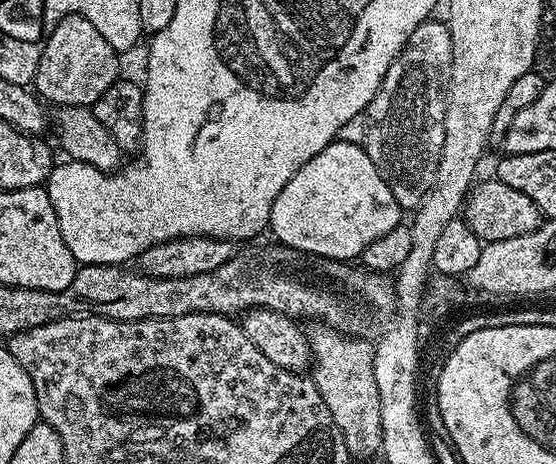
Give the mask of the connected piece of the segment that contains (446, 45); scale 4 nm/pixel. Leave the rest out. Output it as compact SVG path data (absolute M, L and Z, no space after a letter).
M428 19L422 21L417 27L417 31L413 31L413 35L409 35L407 46L395 56L393 63L389 67L389 71L385 75L385 79L381 83L381 87L377 91L377 95L371 104L365 110L367 118L367 139L365 148L369 159L373 159L373 163L377 167L377 171L385 179L385 183L389 187L389 191L393 191L393 199L397 199L400 210L414 211L418 208L419 204L425 198L425 193L433 187L434 180L437 177L439 156L442 153L442 144L445 141L445 107L447 106L447 79L451 67L451 36L447 30L446 24L442 20L435 21L436 19Z

